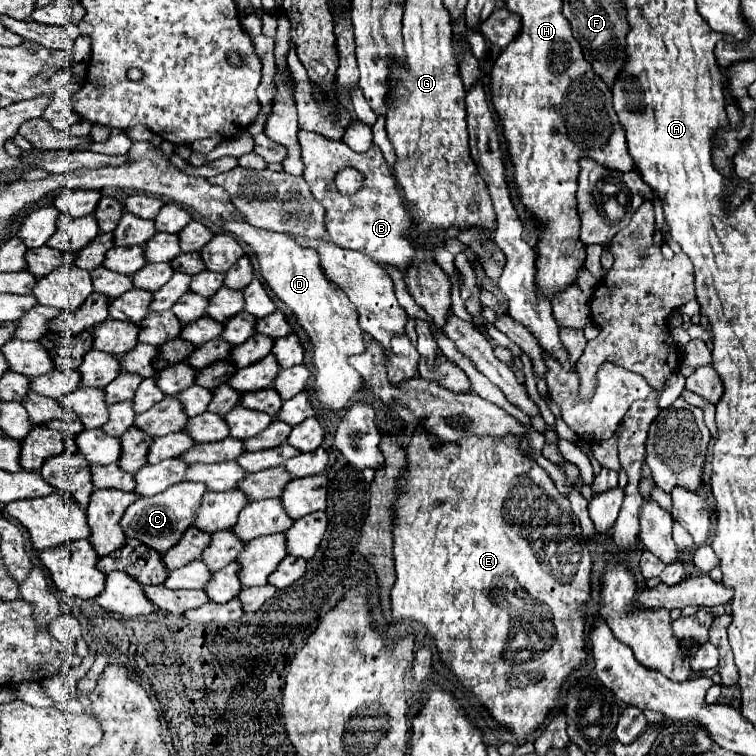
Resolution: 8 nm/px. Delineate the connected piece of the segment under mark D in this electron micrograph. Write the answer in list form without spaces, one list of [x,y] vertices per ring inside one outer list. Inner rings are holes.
[[[231,219],[231,223],[223,223],[223,229],[251,247],[251,251],[257,255],[261,277],[275,291],[275,295],[287,303],[287,307],[295,313],[299,325],[311,337],[315,347],[313,363],[317,367],[313,387],[317,389],[321,407],[335,413],[349,407],[349,403],[359,397],[363,379],[347,363],[347,357],[363,353],[363,331],[357,323],[357,311],[353,303],[323,275],[323,269],[319,267],[319,253],[309,247],[299,247],[293,235],[251,227],[247,221]]]

